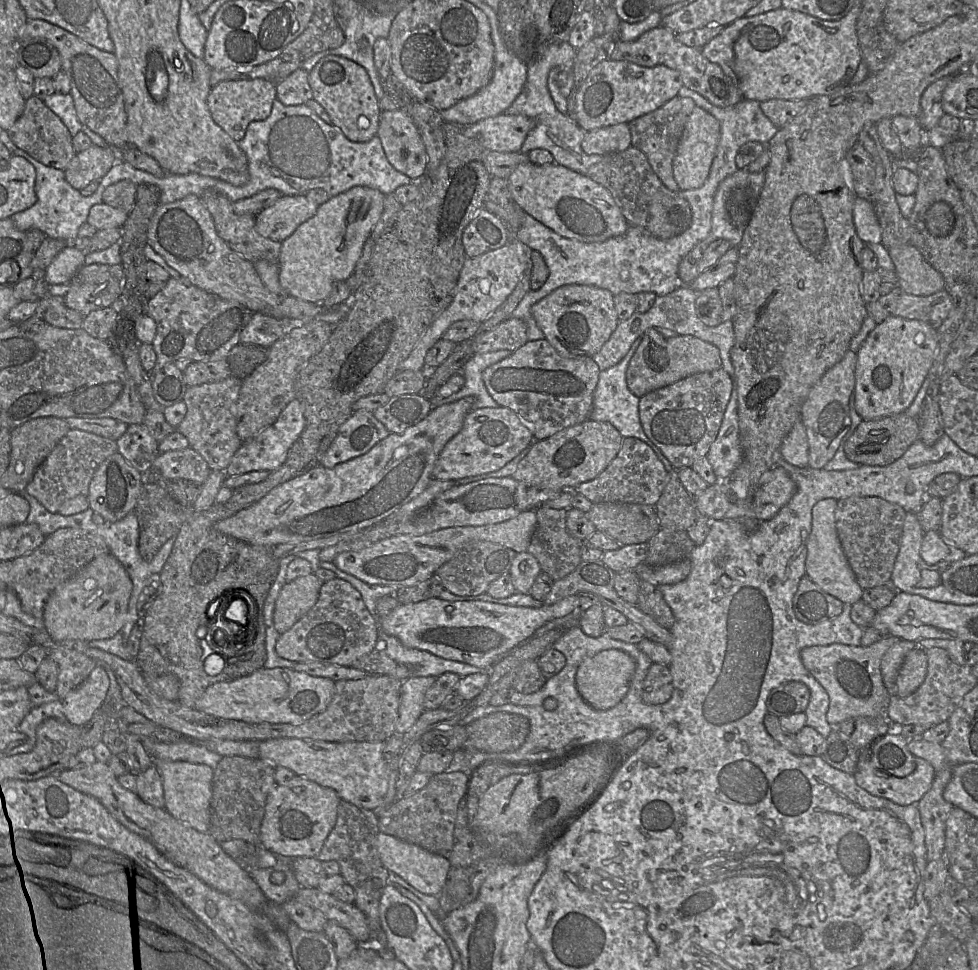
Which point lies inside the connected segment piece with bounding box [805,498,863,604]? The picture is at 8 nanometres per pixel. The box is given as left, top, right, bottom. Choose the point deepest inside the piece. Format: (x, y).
(826, 564)

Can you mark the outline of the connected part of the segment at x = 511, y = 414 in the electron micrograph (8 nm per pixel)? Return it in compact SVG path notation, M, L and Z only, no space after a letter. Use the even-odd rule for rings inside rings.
M502 406L472 409L464 418L463 426L443 448L432 478L458 480L497 471L534 441L532 432L517 413Z

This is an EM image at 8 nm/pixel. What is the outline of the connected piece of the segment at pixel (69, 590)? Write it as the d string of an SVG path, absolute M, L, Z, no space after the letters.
M110 552L99 554L50 594L44 609L44 629L58 641L113 638L126 622L132 591L133 583L123 564Z

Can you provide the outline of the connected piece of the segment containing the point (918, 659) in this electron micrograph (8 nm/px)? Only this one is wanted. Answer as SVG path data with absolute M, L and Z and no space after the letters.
M918 647L910 650L896 677L896 695L906 697L913 693L924 681L927 674L926 652Z

